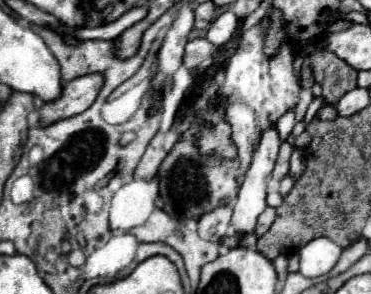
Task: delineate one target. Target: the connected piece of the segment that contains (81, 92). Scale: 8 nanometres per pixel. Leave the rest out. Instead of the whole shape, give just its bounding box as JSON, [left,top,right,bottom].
[39,72,103,126]

